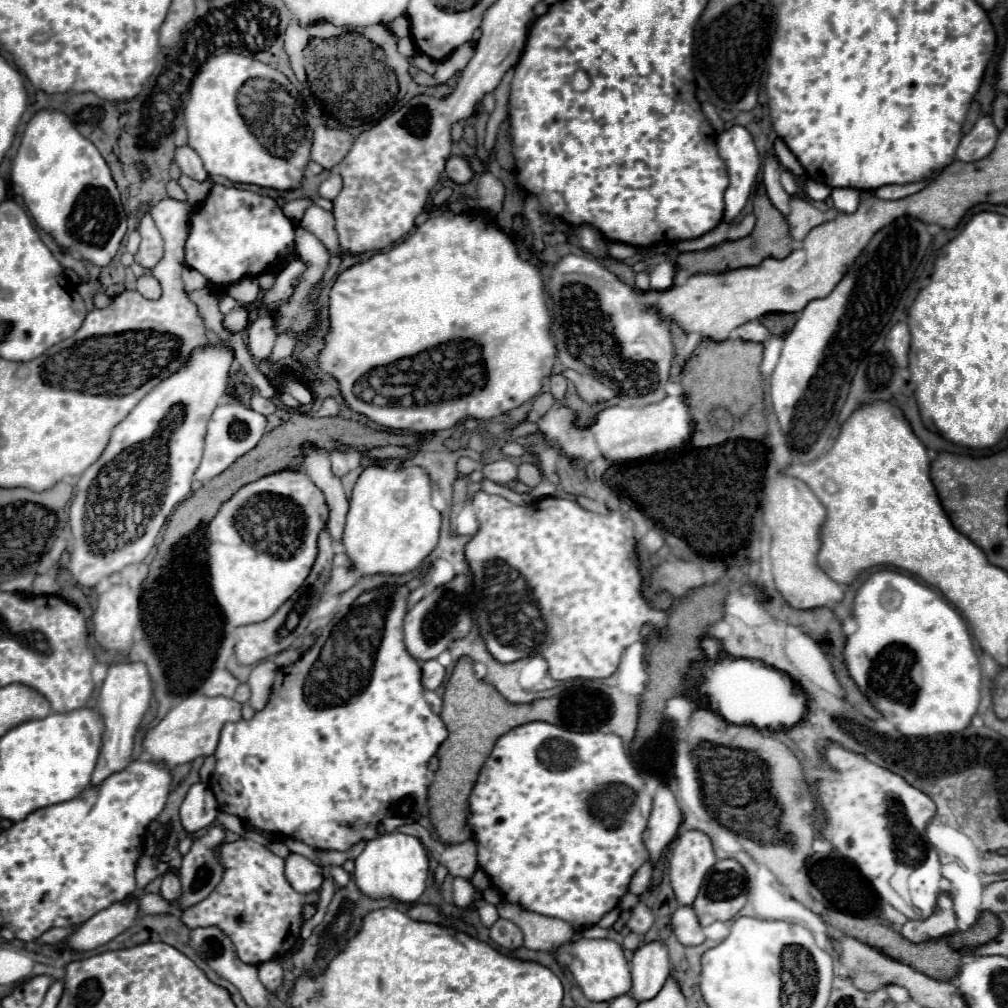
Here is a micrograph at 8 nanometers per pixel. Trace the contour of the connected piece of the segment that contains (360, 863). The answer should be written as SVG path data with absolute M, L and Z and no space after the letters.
M381 833L379 839L367 841L363 853L355 859L353 879L363 895L369 899L393 899L413 905L425 891L429 875L429 859L425 847L417 837L403 833Z

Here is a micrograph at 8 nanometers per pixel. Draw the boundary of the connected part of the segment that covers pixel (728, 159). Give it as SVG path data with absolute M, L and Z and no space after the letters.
M741 125L723 131L717 139L717 149L729 171L729 189L725 191L725 223L731 223L745 207L757 171L761 167L753 137Z

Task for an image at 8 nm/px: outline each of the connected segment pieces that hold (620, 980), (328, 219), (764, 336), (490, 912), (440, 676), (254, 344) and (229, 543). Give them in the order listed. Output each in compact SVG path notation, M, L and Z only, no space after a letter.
M579 939L577 943L565 943L557 953L555 959L565 965L585 997L589 1001L611 1001L613 997L627 995L631 991L631 973L627 959L623 955L623 947L609 939Z
M311 205L303 219L301 219L301 225L305 229L309 229L311 233L315 233L329 251L337 251L339 249L339 241L337 241L337 231L333 229L333 213L331 211L325 211L317 205Z
M749 321L741 327L737 327L733 331L733 337L737 339L743 339L743 341L755 341L755 343L761 343L761 345L769 345L769 339L771 339L771 333L759 323L759 321Z
M481 899L481 901L475 903L475 907L477 907L479 917L481 917L481 921L483 921L485 927L491 927L499 919L499 913L497 913L497 907L495 905L489 905L487 901Z
M437 659L421 663L421 681L427 691L435 691L445 679L445 669L437 663Z
M273 317L269 321L253 321L249 327L249 353L255 363L267 359L279 333L273 333Z
M277 471L253 483L243 485L229 501L225 501L207 527L207 561L209 587L215 601L221 605L225 619L239 627L269 619L305 581L317 559L317 537L325 529L329 509L325 495L301 471Z

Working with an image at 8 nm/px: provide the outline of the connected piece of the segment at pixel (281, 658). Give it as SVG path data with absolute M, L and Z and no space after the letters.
M283 651L275 657L271 657L271 661L277 665L277 667L287 667L287 665L293 665L297 659L299 659L299 651Z

